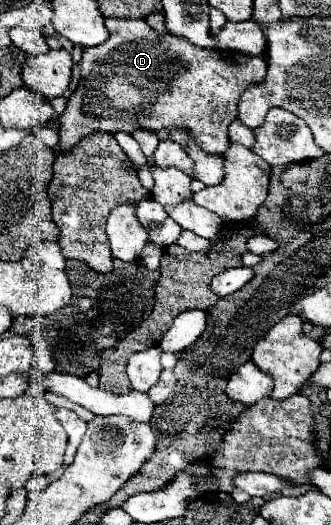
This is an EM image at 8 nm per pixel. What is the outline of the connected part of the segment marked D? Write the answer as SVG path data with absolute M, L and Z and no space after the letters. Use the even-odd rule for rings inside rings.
M106 18L106 28L110 32L108 40L84 48L82 52L82 78L76 92L68 98L68 106L60 116L60 142L58 152L70 152L86 134L92 132L126 132L132 134L138 128L158 132L166 128L182 128L194 138L194 142L208 154L222 154L228 150L228 126L238 116L238 100L252 84L264 82L266 62L260 56L244 56L224 50L198 50L182 38L170 34L156 34L144 20L122 20Z

